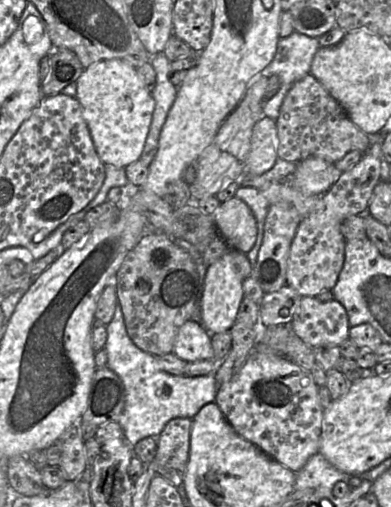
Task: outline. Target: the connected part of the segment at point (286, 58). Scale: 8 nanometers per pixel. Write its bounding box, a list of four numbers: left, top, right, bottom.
[261,26,346,121]

